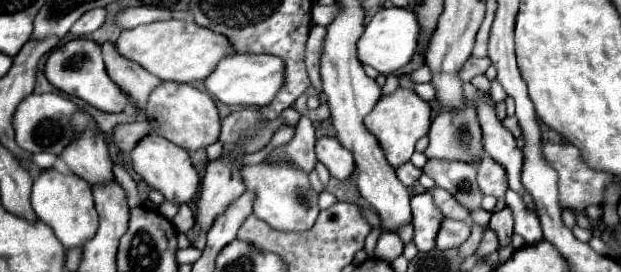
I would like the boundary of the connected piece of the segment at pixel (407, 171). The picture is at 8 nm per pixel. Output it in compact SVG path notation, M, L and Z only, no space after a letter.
M406 162L404 166L400 166L400 170L396 170L396 176L404 186L412 186L420 178L420 174L422 174L422 170L414 168L412 162Z

